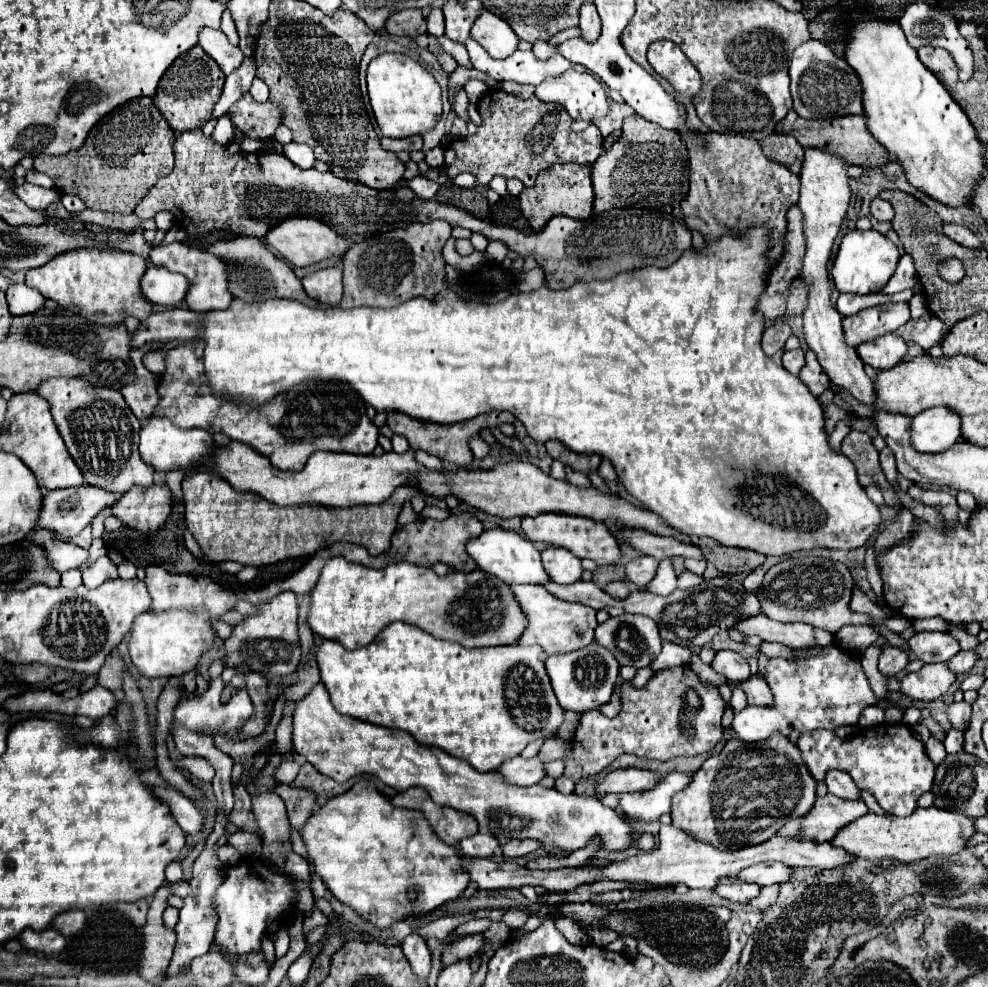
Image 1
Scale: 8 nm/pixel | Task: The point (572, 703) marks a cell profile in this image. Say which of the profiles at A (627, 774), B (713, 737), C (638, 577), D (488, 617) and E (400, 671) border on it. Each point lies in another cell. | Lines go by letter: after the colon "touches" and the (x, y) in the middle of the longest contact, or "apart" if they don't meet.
A: apart
B: touches (589, 710)
C: apart
D: apart
E: touches (551, 685)

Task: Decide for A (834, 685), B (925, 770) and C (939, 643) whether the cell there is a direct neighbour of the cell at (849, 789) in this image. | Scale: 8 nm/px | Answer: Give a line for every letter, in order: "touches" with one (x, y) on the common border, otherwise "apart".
A: apart
B: touches (847, 773)
C: apart

